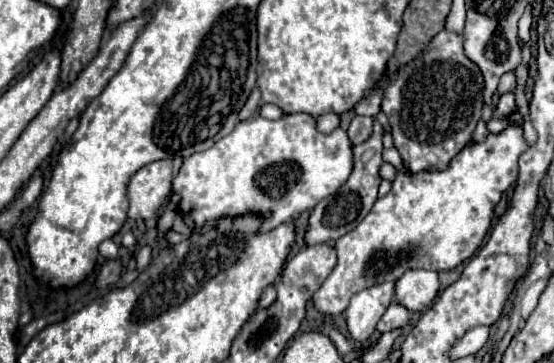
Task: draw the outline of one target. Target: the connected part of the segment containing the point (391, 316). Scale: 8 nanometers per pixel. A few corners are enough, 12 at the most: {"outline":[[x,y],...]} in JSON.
{"outline":[[393,299],[377,331],[385,333],[409,323],[409,311]]}

